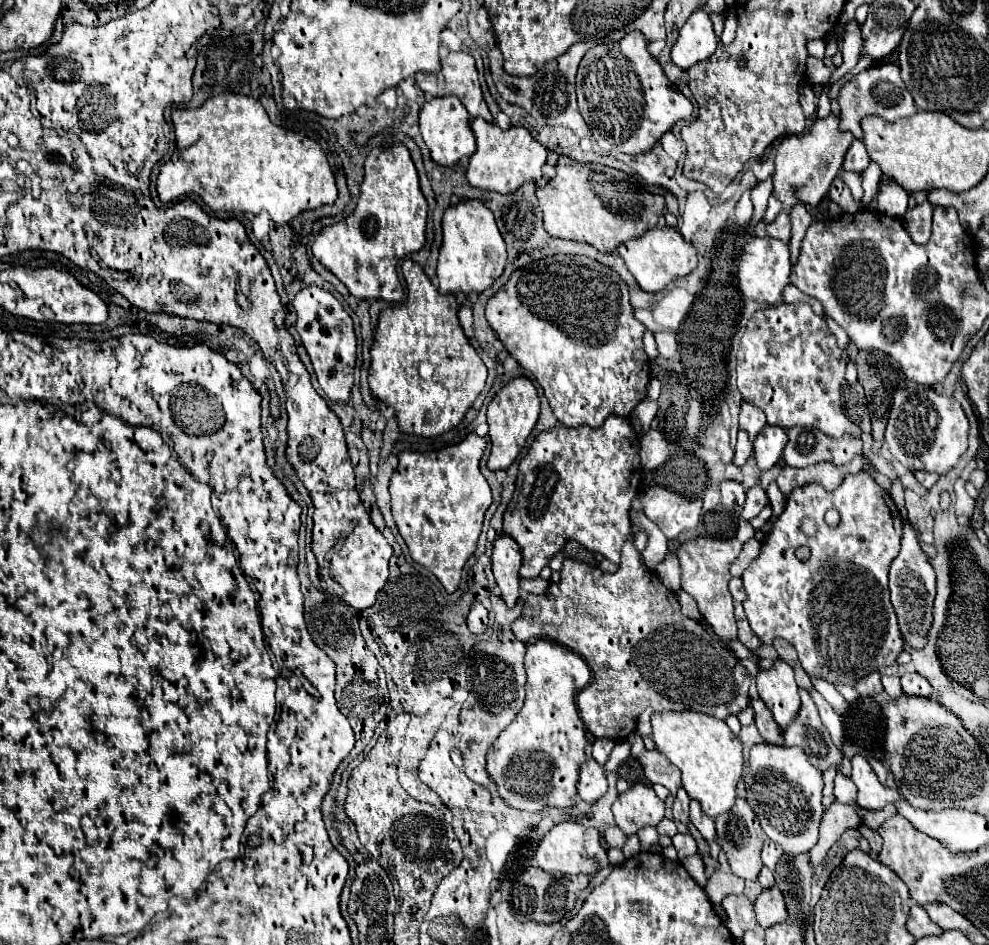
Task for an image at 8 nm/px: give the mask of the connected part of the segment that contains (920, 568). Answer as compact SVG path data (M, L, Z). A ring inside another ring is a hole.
M903 527L901 549L889 569L889 591L891 591L891 603L899 619L899 629L907 647L915 647L915 649L925 647L927 631L931 627L931 611L935 597L935 571L929 565L925 553L921 551L911 527Z

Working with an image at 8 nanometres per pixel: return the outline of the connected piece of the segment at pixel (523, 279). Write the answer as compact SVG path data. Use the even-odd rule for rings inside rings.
M553 255L517 269L509 283L489 299L485 317L509 355L535 375L549 399L553 415L565 427L599 427L609 415L627 417L647 395L649 357L641 341L645 325L633 317L627 283L595 259Z

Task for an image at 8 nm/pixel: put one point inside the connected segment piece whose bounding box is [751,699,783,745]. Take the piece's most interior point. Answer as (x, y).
(765, 723)

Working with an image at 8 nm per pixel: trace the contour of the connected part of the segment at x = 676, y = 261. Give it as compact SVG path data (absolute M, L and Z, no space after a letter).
M663 227L663 229L651 229L647 231L643 237L639 239L631 239L623 245L619 245L619 255L625 261L627 269L631 271L631 275L635 277L635 281L639 283L639 287L643 291L663 291L671 281L675 281L677 277L689 275L695 267L697 267L697 253L695 247L691 243L687 243L677 229L671 227Z

